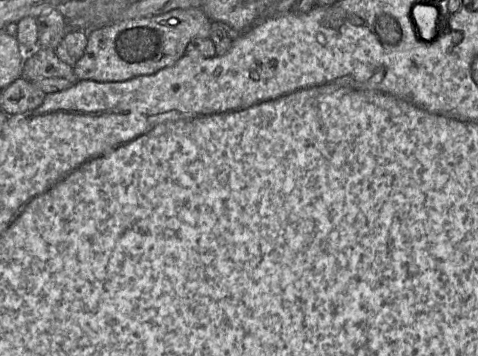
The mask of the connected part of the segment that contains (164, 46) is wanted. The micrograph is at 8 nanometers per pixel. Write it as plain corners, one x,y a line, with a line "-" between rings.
187,8
187,9
174,9
164,14
160,14
156,16
120,21
102,27
95,27
91,29
89,32
87,32
87,40
88,40
87,46
83,56
73,66
74,76
76,76
76,78
79,80
93,80
97,82
118,82
118,81
126,81
137,76
154,74
165,67
175,64
190,48
190,42
193,39
210,38
211,24
212,21
209,19
209,17
201,8
190,8
190,9

